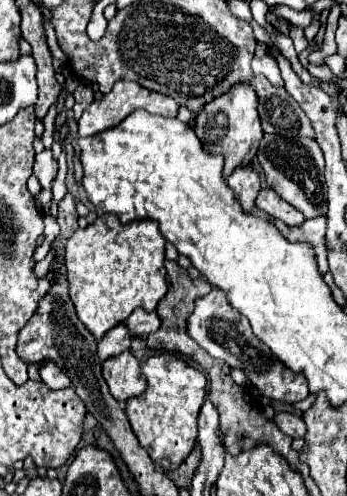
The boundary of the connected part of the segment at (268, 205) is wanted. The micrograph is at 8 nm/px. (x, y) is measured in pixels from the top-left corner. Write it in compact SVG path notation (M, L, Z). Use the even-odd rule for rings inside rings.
M269 187L259 191L259 195L257 195L257 199L255 199L255 205L257 205L261 211L265 211L267 215L271 215L273 219L281 219L283 223L287 223L287 225L291 225L291 227L301 225L301 223L305 221L303 215L301 215L295 207L291 207L287 201L283 201L283 199L281 199L275 191L271 191Z

